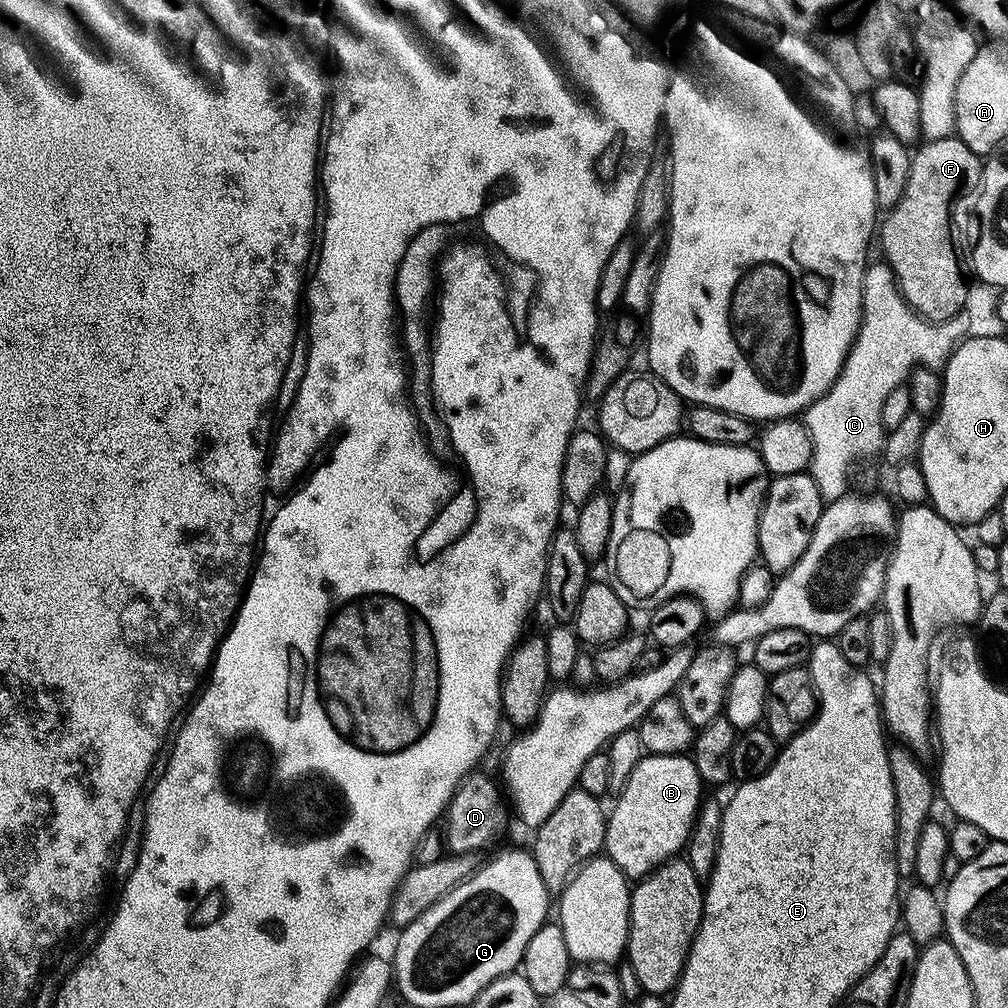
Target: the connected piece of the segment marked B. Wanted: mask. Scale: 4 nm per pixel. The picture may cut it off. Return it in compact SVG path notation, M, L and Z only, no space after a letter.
M644 754L633 772L626 779L623 789L615 797L616 805L610 808L606 819L606 838L604 852L608 859L622 870L622 874L629 878L643 878L650 875L660 864L673 859L676 852L688 843L688 836L692 833L692 823L696 821L696 812L702 803L702 781L698 770L694 766L691 755L677 754L674 756L653 756Z

